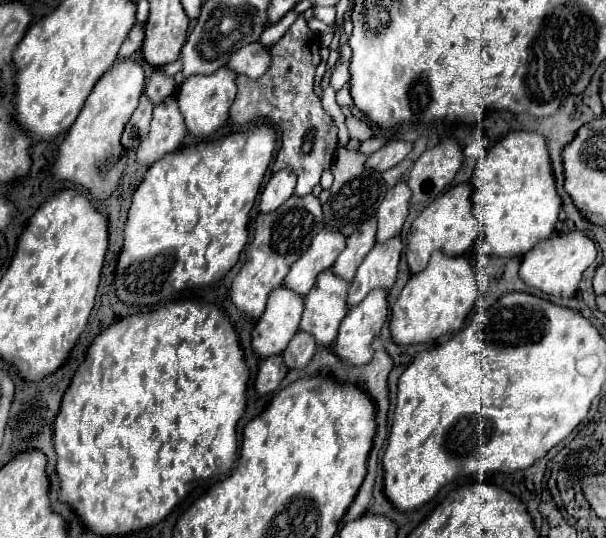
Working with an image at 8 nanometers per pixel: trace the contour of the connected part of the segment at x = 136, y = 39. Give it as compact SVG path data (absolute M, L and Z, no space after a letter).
M135 24L135 26L131 28L129 36L125 38L121 50L119 50L119 58L121 58L121 60L123 60L123 58L131 58L131 56L141 48L143 38L145 38L145 28L143 28L143 24Z

